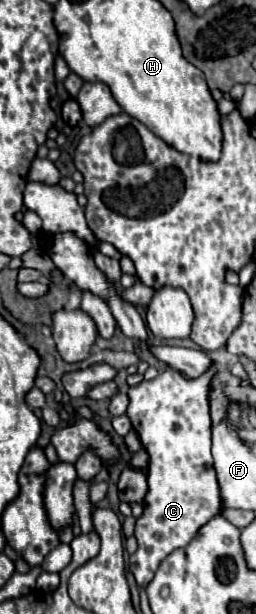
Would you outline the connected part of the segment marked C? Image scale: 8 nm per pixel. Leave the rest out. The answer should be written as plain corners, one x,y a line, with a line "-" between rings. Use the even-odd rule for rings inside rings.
166,369
162,371
156,379
152,381
142,381
136,387
128,389
130,397
130,407
128,407
128,417
132,421
134,431
138,433
142,447
150,455
148,461
148,493
144,497
144,513
136,519
136,531
134,537
138,541
138,549
134,555
128,559
128,567
138,583
140,589
146,589
148,583
154,579
156,569
160,563
180,547
186,547
194,537
200,535
200,529
214,519
216,515
222,513
224,501
220,495
220,485
214,469
214,459
212,459
212,419
210,419
210,381
212,381
212,371
198,377
198,379
188,379
176,369

